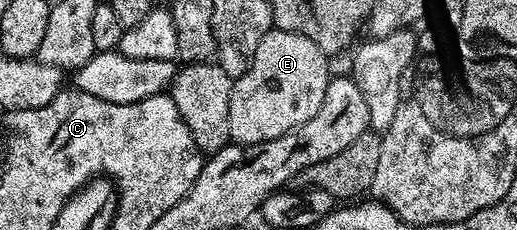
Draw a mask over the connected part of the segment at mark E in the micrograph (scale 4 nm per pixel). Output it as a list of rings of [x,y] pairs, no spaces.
[[[272,27],[257,42],[257,48],[251,59],[251,65],[231,85],[229,98],[229,134],[236,144],[260,144],[273,138],[281,138],[294,128],[300,128],[317,110],[321,110],[321,102],[325,102],[325,90],[329,73],[327,73],[328,53],[321,51],[317,42],[305,38],[305,34],[297,34],[289,30]]]

